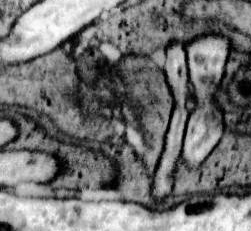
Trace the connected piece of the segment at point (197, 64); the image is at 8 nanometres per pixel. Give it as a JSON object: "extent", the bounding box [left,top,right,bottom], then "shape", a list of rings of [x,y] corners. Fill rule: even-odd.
{"extent":[182,35,228,167],"shape":[[[206,35],[200,37],[186,47],[188,53],[188,71],[190,71],[190,85],[194,93],[194,111],[190,113],[188,125],[186,125],[186,135],[184,135],[184,149],[182,157],[190,167],[198,167],[204,163],[204,159],[212,153],[212,149],[218,145],[222,133],[224,133],[224,121],[222,121],[222,109],[218,107],[214,93],[224,77],[224,67],[228,61],[228,41],[222,35]]]}

